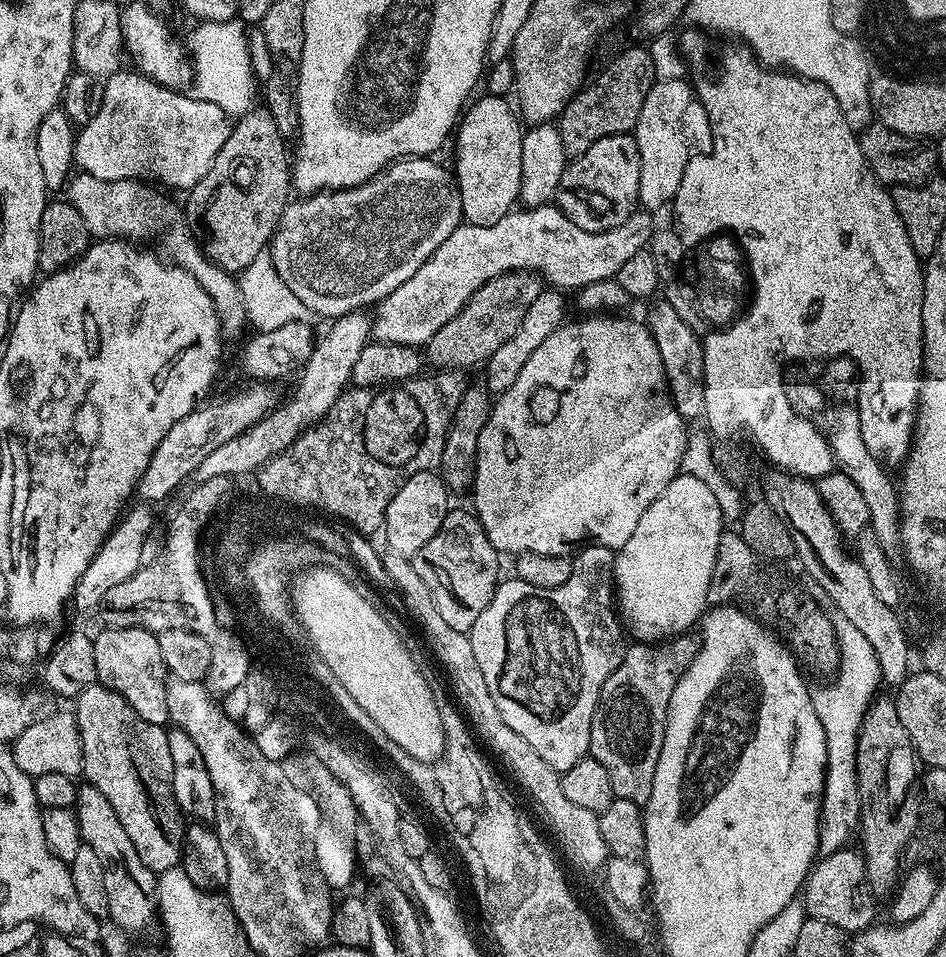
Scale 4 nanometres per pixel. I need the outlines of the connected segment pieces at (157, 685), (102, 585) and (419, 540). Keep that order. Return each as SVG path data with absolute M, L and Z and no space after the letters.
M108 628L105 632L95 633L92 645L97 681L126 698L138 718L164 726L169 723L166 706L168 680L156 637L155 631L147 632L144 628Z
M138 502L116 522L116 527L108 533L103 546L94 554L90 566L80 575L74 593L74 604L80 608L101 607L104 595L110 591L110 586L118 586L118 582L126 582L140 569L144 556L144 539L152 526L152 512L147 503Z
M435 471L419 472L410 477L398 490L398 494L390 498L390 506L386 506L382 536L388 539L387 547L409 558L415 556L422 546L426 546L426 542L430 542L430 538L434 538L434 534L438 534L438 526L442 526L450 511L448 496L448 485Z

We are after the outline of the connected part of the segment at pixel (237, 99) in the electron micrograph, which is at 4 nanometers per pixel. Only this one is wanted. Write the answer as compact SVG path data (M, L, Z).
M206 20L195 25L192 37L187 37L186 44L190 49L192 62L191 95L197 100L214 102L214 106L222 106L222 110L230 118L239 118L254 107L252 100L258 96L258 79L252 70L251 52L248 49L248 35L245 25L239 20Z

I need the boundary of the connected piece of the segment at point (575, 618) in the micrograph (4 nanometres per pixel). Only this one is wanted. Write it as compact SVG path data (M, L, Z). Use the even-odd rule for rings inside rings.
M593 543L581 547L577 552L580 553L571 557L572 573L570 578L566 578L566 582L562 582L562 586L539 588L530 586L530 582L522 582L515 578L501 579L500 583L496 585L496 592L492 596L490 606L486 606L486 610L482 610L482 614L478 614L478 622L474 622L470 633L474 646L474 658L478 658L478 666L486 678L486 686L494 698L494 706L498 706L506 726L510 726L510 730L514 730L514 734L522 734L522 738L526 738L526 742L530 742L530 746L536 751L538 758L542 758L542 762L546 762L553 770L561 774L570 770L570 766L574 766L574 762L583 760L585 756L589 755L590 726L594 718L594 710L598 706L600 691L606 678L610 678L610 674L614 674L614 670L618 670L626 651L626 643L624 644L626 632L618 619L618 601L614 595L616 552L601 544Z

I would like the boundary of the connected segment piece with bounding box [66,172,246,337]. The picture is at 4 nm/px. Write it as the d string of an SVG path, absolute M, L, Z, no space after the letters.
M80 172L73 175L66 185L67 199L82 214L82 222L86 222L86 230L92 238L127 238L132 242L144 242L147 236L157 236L164 247L163 255L171 263L186 270L210 294L220 317L223 335L236 336L240 327L246 324L246 315L241 304L238 280L235 275L222 270L213 260L209 260L200 246L200 241L188 227L181 209L176 208L158 192L151 192L139 179L115 180L106 182L94 178L90 174Z

